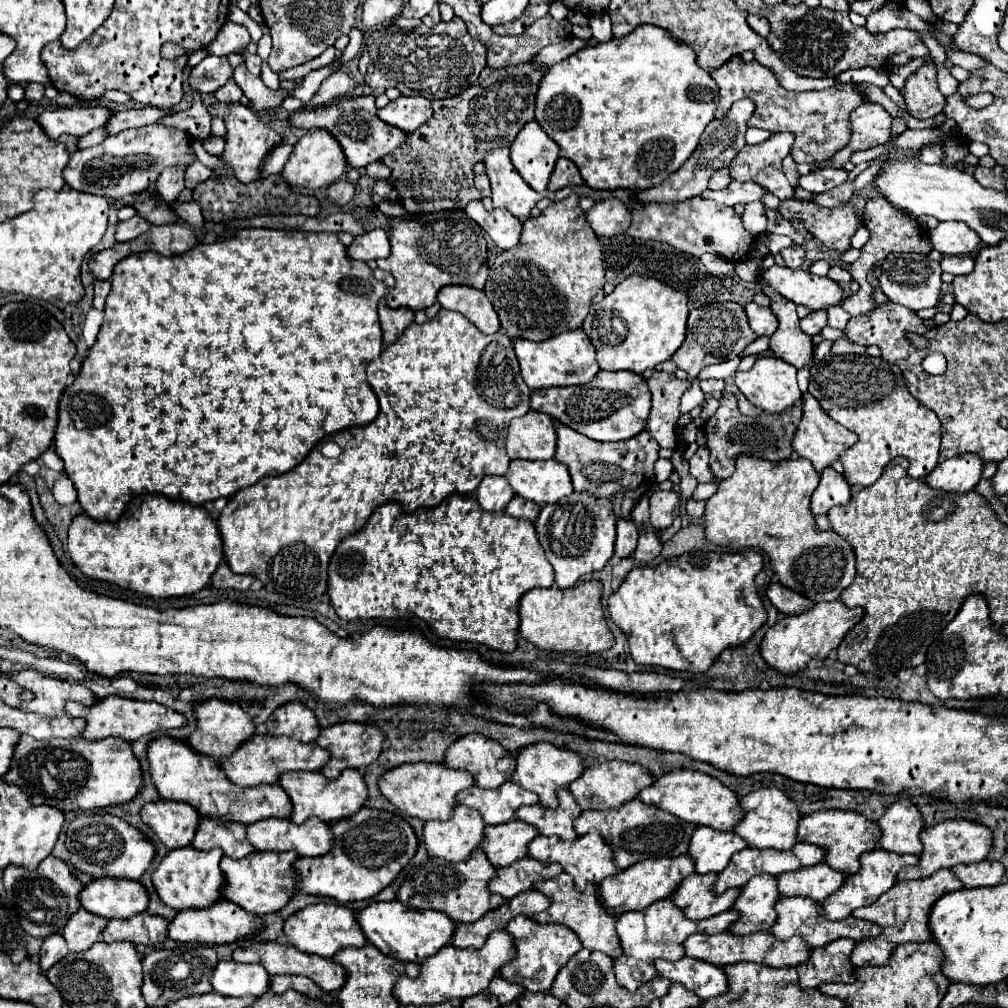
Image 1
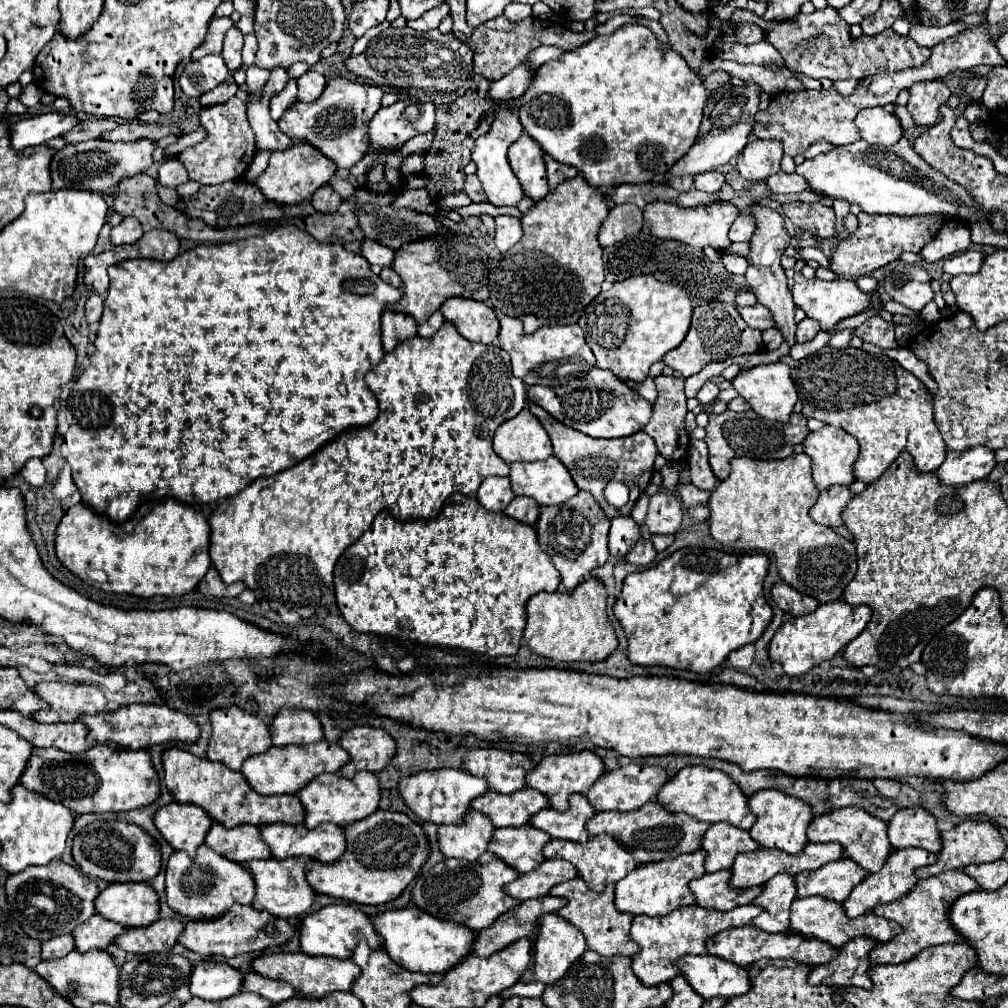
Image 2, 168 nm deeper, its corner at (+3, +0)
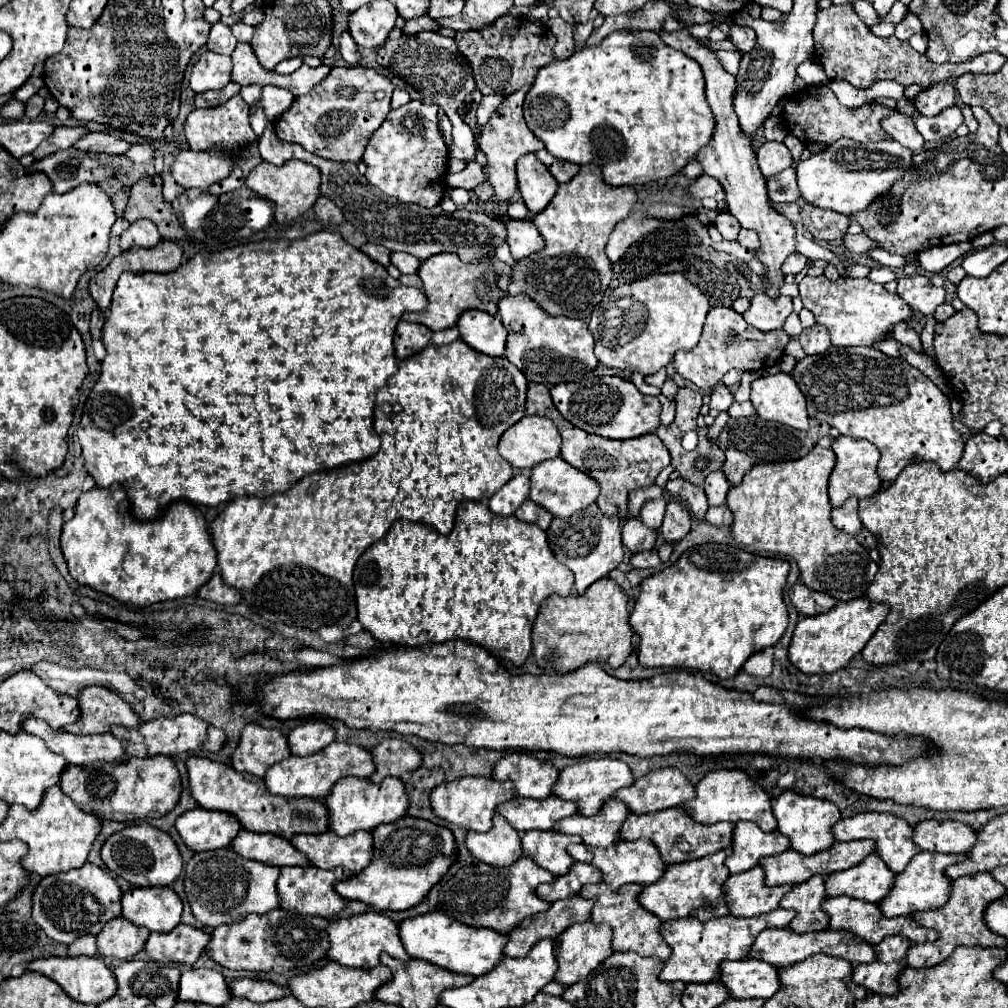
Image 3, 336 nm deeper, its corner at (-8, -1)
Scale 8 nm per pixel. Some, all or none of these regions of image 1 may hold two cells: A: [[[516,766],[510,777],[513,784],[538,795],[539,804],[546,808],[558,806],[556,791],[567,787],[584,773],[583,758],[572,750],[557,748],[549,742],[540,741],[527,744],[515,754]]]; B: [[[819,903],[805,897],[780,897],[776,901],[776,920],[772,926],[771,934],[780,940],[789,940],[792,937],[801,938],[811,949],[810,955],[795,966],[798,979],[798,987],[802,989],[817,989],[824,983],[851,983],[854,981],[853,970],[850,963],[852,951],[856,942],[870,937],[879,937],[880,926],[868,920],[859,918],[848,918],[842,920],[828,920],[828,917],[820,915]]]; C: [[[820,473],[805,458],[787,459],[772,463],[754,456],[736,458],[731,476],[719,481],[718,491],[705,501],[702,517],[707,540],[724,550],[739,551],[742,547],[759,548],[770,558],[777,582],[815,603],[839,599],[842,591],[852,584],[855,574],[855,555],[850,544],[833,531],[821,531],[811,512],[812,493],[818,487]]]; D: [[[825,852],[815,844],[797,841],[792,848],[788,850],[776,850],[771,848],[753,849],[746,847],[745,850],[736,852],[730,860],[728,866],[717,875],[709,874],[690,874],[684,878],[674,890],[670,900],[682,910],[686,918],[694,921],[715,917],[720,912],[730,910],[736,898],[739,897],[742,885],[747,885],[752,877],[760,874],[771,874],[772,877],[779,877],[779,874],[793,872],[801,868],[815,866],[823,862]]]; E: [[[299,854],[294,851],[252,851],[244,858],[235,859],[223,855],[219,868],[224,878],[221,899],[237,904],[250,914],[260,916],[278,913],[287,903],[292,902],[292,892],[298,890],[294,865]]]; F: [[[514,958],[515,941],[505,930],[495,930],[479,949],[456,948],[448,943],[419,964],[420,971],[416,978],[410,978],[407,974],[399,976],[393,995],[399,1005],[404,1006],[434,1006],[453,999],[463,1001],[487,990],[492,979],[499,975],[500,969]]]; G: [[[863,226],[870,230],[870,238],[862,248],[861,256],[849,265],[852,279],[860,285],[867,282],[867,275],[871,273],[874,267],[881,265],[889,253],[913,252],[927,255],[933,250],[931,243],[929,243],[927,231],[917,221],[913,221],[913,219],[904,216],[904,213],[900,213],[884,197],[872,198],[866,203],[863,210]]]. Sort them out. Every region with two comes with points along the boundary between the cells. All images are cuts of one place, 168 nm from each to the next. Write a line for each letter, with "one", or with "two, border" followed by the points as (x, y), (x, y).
A: one
B: two, border (855, 942), (848, 937), (843, 937), (811, 949)
C: one
D: two, border (717, 875), (712, 887), (716, 893), (719, 894), (729, 888), (738, 889)
E: one
F: one
G: one

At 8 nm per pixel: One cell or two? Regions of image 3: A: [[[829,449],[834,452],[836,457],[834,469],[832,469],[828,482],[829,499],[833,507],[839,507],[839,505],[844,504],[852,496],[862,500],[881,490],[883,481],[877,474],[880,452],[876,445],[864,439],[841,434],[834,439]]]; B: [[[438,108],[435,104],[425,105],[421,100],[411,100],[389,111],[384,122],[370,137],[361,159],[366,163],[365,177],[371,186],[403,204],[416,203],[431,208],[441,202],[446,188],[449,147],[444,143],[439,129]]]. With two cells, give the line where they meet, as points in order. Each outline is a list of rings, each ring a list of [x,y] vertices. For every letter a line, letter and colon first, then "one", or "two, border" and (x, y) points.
A: one
B: one

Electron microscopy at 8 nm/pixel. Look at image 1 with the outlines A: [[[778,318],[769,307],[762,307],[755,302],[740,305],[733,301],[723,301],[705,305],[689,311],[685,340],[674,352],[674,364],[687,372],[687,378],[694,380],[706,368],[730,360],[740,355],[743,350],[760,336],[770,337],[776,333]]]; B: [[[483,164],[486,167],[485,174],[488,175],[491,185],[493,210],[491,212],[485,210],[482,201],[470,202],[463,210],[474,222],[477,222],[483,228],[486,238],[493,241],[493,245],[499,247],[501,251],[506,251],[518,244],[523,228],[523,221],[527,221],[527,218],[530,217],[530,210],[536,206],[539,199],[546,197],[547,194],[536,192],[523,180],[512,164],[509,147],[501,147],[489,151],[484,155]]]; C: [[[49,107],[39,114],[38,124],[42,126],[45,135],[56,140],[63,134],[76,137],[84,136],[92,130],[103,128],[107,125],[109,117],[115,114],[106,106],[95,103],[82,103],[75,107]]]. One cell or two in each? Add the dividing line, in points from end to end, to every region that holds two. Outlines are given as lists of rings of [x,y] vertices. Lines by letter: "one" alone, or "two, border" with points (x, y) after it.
A: two, border (745, 305), (744, 309), (749, 327), (759, 336)
B: two, border (493, 208), (505, 208), (522, 221)
C: one

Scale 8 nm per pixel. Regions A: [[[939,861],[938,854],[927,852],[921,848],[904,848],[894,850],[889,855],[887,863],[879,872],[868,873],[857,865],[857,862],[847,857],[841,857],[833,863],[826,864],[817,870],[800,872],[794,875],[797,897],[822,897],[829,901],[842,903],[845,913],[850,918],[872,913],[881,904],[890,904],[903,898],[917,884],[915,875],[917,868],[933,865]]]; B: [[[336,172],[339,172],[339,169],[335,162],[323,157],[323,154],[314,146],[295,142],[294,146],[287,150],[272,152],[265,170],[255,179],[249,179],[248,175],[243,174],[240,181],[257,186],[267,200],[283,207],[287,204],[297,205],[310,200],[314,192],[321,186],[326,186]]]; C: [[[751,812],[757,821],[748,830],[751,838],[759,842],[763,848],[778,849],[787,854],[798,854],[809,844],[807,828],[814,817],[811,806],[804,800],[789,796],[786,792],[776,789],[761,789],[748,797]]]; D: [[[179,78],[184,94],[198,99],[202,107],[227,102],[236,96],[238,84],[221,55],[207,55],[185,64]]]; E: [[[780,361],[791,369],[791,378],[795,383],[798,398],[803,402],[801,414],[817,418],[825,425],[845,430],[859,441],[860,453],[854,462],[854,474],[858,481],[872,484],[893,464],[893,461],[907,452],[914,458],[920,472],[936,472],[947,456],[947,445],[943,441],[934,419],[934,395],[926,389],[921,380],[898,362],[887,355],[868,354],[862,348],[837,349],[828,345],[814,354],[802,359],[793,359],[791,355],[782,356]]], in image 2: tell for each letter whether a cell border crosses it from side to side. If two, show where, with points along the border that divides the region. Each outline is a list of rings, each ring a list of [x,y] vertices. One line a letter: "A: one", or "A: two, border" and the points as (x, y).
A: two, border (868, 873), (851, 890), (842, 903)
B: one
C: one
D: two, border (231, 74), (202, 94), (198, 99)
E: one

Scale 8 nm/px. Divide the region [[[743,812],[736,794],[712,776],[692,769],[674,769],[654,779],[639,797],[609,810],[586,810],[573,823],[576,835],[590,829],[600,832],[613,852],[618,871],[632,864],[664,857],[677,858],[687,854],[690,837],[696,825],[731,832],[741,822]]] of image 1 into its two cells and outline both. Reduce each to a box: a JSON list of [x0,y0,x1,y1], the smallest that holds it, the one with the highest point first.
[[639,769,743,832],[573,797,696,871]]

